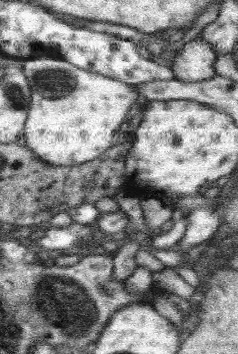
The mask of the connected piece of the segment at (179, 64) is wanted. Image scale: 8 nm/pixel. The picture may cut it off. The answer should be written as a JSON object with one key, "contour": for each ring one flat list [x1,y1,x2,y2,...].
{"contour":[[200,35,183,41,170,66,174,71,174,79,188,82,210,79,216,74,214,62,218,57,214,45,203,40]]}

